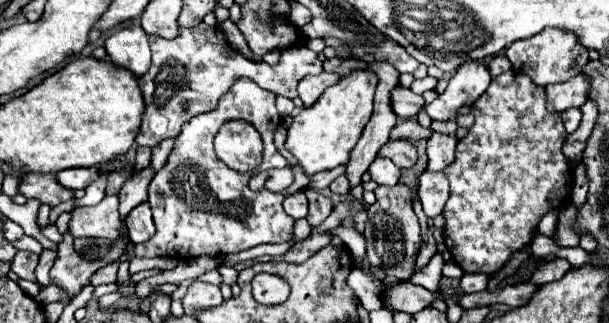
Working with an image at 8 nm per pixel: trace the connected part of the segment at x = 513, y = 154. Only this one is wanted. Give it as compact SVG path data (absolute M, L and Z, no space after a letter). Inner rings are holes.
M504 72L496 78L492 78L488 90L474 102L474 116L476 116L476 122L469 129L468 134L462 140L460 140L456 146L456 158L450 166L444 168L444 174L450 182L450 198L446 202L446 208L444 208L444 218L446 218L446 226L444 226L444 244L448 248L448 252L452 254L452 258L458 262L458 266L464 270L464 272L482 272L482 274L494 274L498 270L502 270L502 266L510 260L510 256L518 250L524 250L526 246L532 244L532 238L534 238L534 232L536 232L536 226L540 222L540 218L552 210L558 210L558 208L564 208L566 202L570 204L570 196L572 196L572 162L564 156L562 152L562 146L566 142L566 130L562 126L562 118L558 114L550 114L546 110L546 90L544 86L538 86L534 82L530 82L530 78L526 78L524 74L516 74L516 72Z

